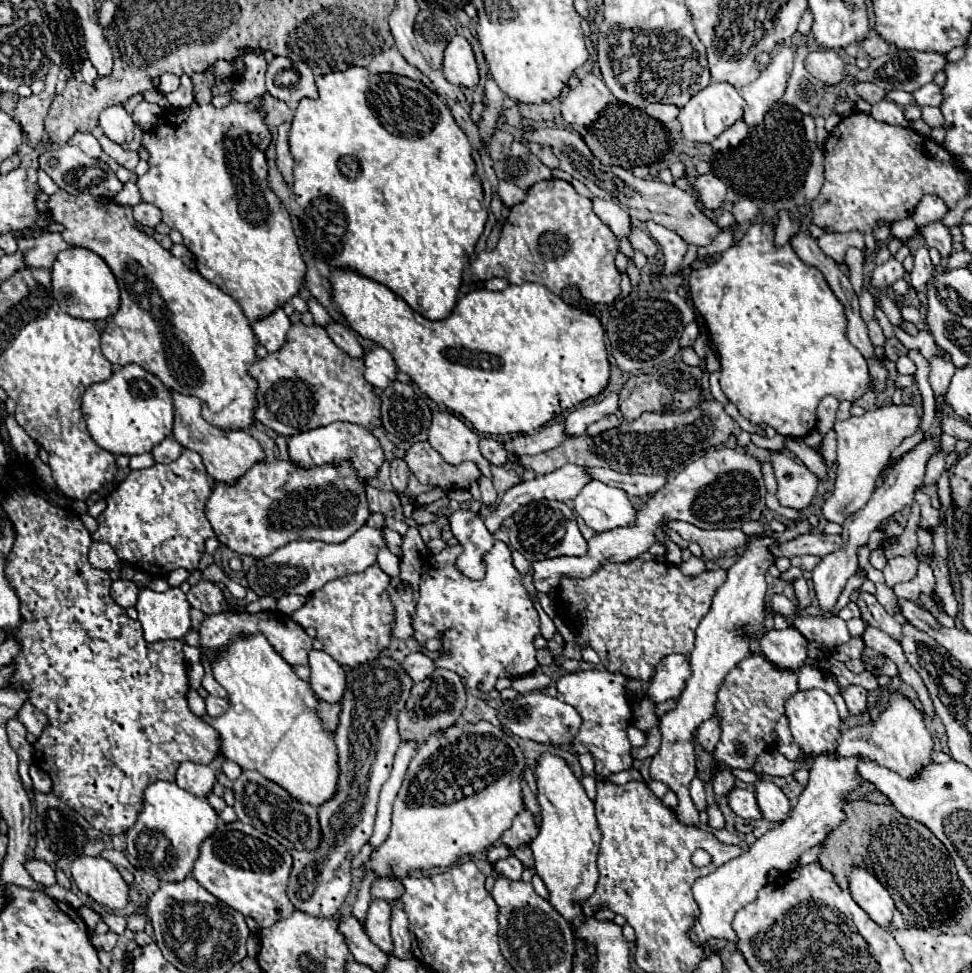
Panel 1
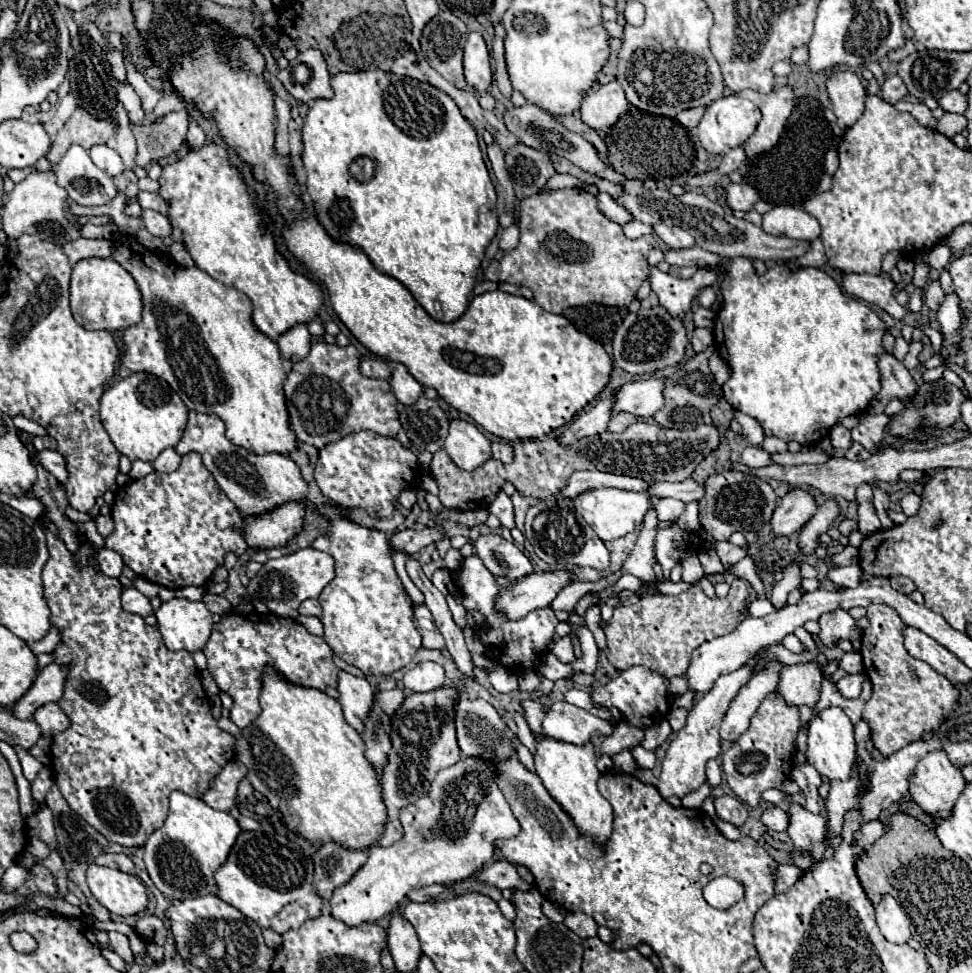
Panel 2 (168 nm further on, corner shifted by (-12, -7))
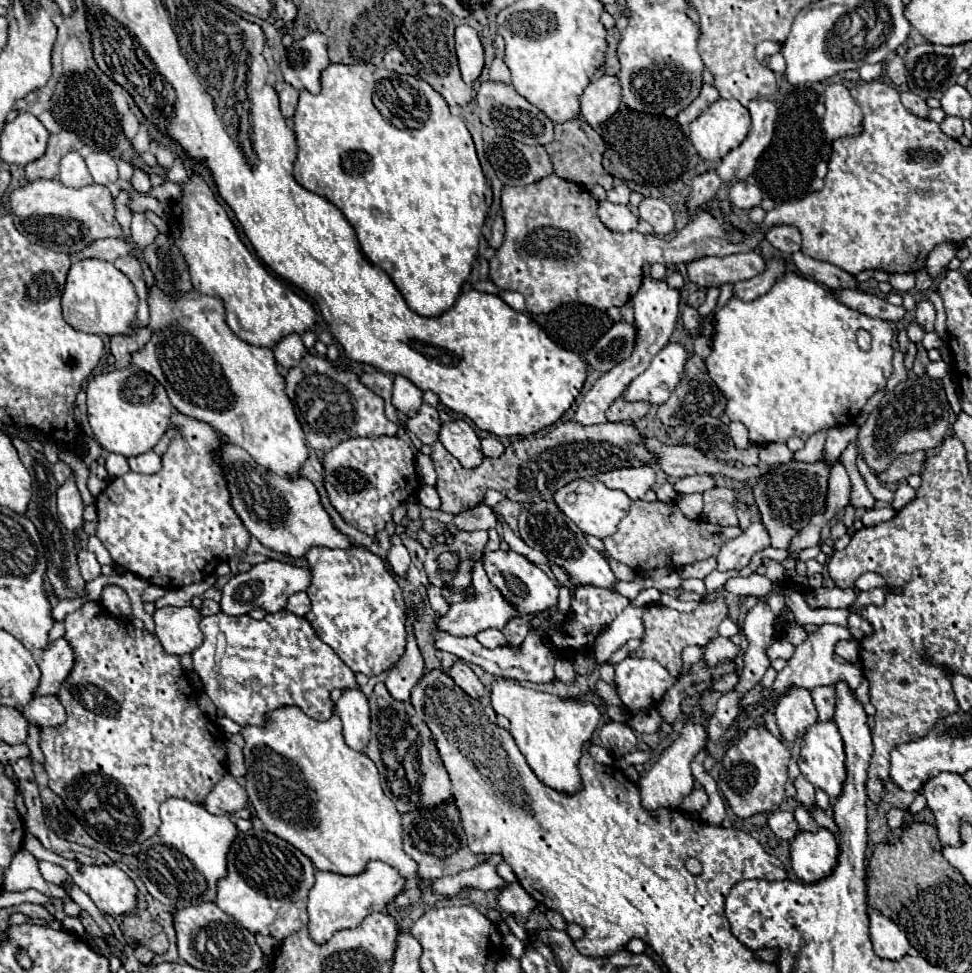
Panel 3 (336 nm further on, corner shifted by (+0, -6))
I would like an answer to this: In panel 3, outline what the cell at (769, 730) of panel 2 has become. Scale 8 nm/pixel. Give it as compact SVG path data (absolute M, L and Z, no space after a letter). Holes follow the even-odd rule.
M754 725L746 729L744 735L730 749L726 749L718 767L718 789L724 793L726 801L738 817L772 811L784 799L788 761L790 751L784 747L784 743L774 737L764 725Z

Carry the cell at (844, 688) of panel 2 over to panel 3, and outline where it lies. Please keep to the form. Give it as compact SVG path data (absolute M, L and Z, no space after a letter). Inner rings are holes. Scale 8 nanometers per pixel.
M816 687L812 691L814 705L818 709L818 715L822 721L832 721L834 709L836 709L836 687Z

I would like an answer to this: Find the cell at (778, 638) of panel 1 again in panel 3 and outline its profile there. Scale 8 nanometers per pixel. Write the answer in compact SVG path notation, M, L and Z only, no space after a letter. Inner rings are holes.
M790 687L784 695L780 695L776 699L774 715L778 719L782 737L788 741L802 737L804 729L808 729L808 725L814 725L818 719L812 695L804 687Z

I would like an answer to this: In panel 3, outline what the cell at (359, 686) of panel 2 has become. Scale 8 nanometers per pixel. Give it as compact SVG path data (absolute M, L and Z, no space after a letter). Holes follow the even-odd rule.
M344 689L336 703L336 713L344 725L346 745L364 751L370 737L370 709L366 695L360 689Z

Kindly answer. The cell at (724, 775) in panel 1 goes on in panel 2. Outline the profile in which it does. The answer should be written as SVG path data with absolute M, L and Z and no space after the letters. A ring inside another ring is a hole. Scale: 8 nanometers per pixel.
M718 796L714 798L714 808L716 808L716 814L726 820L726 822L732 822L736 826L742 826L748 818L748 812L746 812L746 806L732 798L732 796Z

